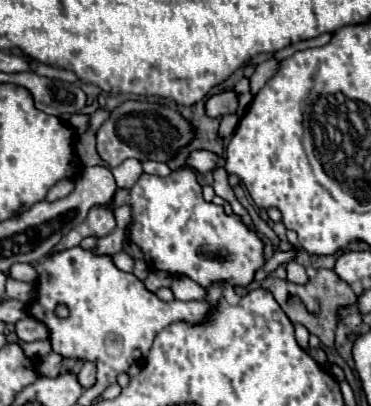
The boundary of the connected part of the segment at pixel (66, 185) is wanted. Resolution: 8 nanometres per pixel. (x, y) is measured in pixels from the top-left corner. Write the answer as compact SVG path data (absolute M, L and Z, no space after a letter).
M64 179L56 183L48 191L48 194L46 195L45 200L48 202L53 202L57 199L63 198L68 194L70 194L70 192L74 190L74 186L75 186L75 184L72 181L74 180Z

